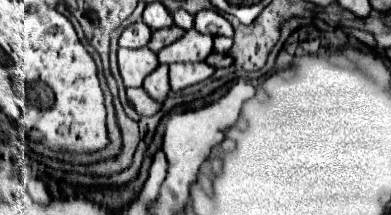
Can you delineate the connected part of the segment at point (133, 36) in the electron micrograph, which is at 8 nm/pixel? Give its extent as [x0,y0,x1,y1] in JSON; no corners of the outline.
[120,22,152,48]

